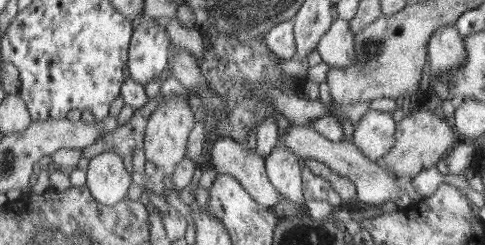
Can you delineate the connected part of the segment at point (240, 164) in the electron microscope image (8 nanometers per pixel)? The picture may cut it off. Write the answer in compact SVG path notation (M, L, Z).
M215 137L211 142L209 168L233 176L263 207L273 207L282 195L267 179L263 158L239 146L232 137Z

